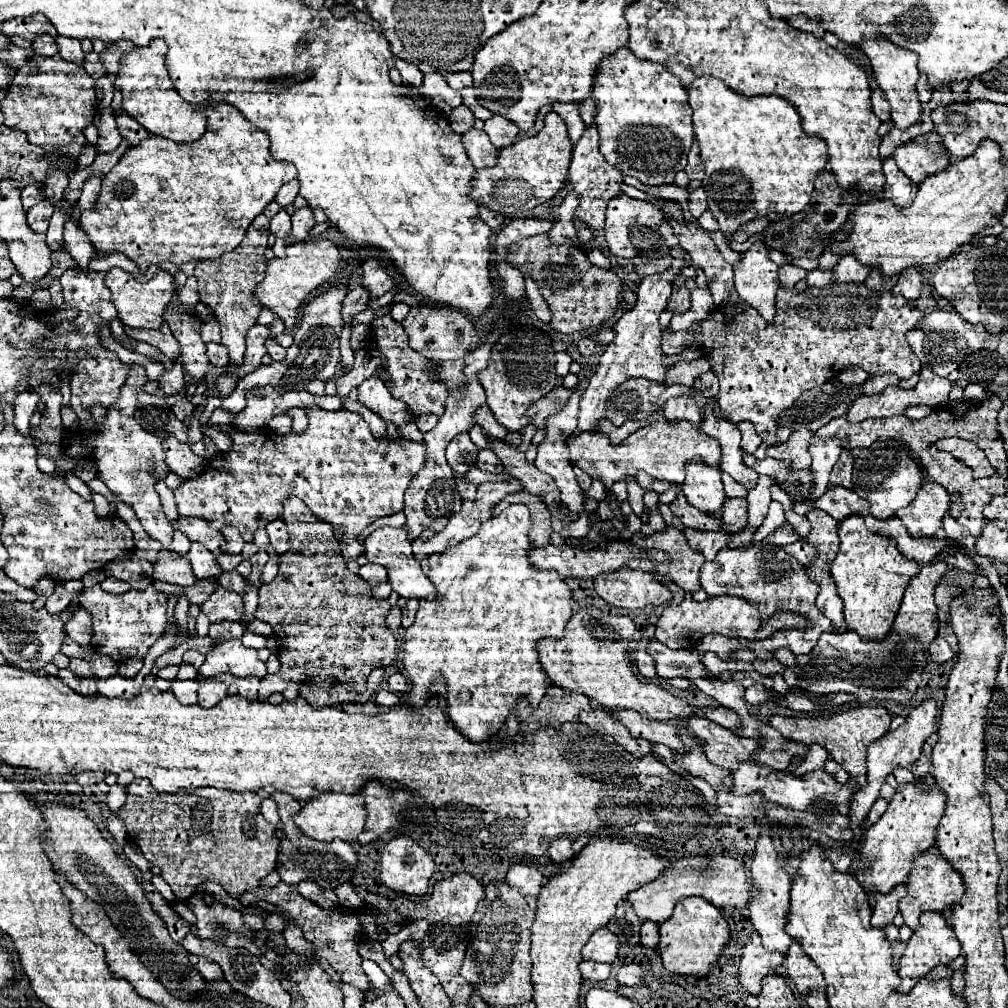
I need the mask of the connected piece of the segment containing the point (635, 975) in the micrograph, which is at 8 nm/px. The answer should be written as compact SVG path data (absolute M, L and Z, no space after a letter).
M625 964L625 966L621 966L619 972L617 972L617 980L623 986L641 986L641 984L645 984L643 972L641 972L641 968L637 964Z

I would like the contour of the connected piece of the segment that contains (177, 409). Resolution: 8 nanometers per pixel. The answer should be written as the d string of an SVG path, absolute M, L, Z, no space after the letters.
M183 398L181 401L171 406L171 411L175 414L177 419L184 422L187 419L187 416L191 416L193 414L194 407L191 402L186 398Z

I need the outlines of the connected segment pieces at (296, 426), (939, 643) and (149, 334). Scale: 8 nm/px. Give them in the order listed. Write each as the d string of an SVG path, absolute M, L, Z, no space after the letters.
M291 410L291 412L289 412L289 416L293 418L293 432L295 432L295 434L303 434L303 432L305 432L305 428L309 426L305 410Z
M937 636L935 638L935 642L931 644L931 648L929 648L929 654L931 654L931 660L933 662L937 662L937 664L943 664L943 662L947 662L947 660L953 660L953 650L951 650L951 646L945 642L945 638L941 638L941 636Z
M163 322L163 326L153 332L153 330L139 330L139 328L129 328L129 326L123 326L125 334L133 340L139 340L139 342L147 342L147 344L155 344L167 358L175 360L179 356L179 346L177 346L177 340L175 336L171 334L169 326Z

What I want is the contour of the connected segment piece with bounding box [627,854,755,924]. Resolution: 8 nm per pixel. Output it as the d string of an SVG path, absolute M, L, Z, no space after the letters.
M703 854L703 856L695 856L695 868L685 868L685 872L671 872L669 870L669 872L661 874L661 878L641 886L639 890L630 892L627 899L633 906L633 912L637 918L661 924L671 916L677 900L681 900L685 896L701 896L721 910L723 908L745 910L755 896L755 888L751 884L751 878L747 876L743 864L737 862L735 858L717 856L717 854Z

